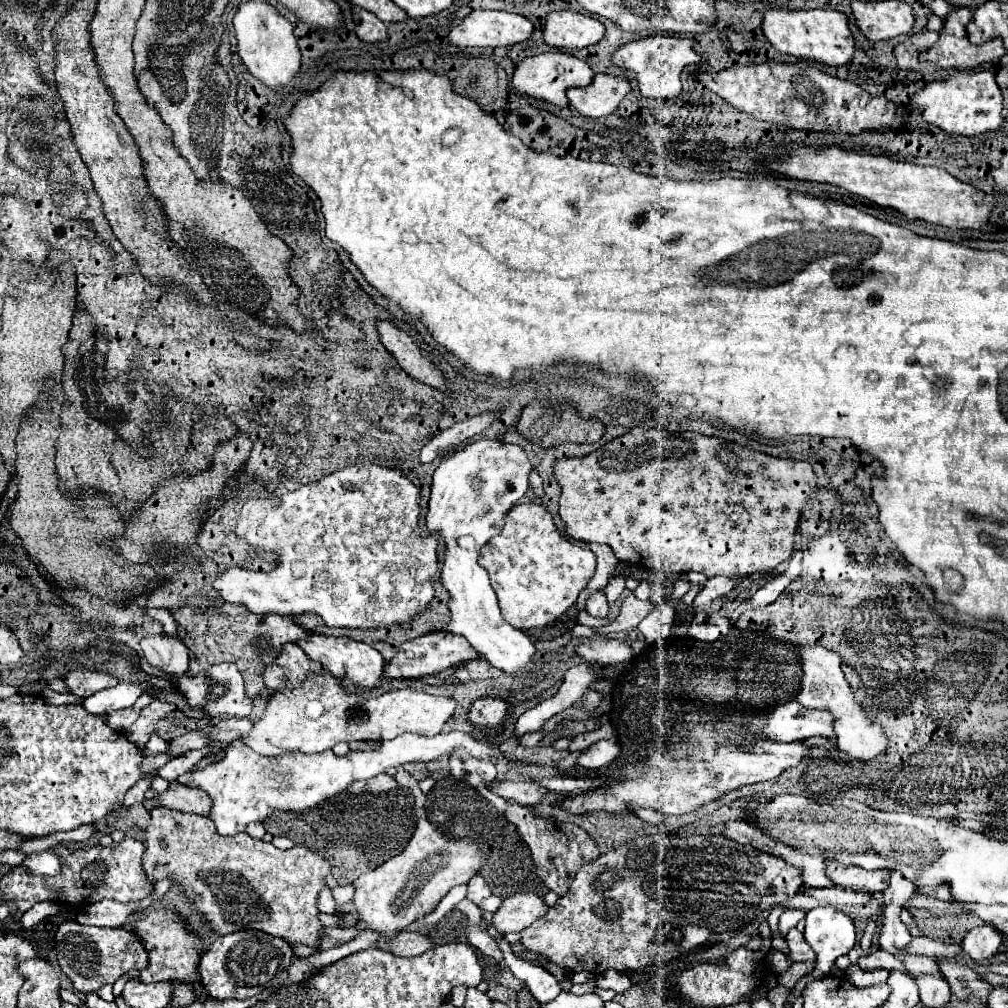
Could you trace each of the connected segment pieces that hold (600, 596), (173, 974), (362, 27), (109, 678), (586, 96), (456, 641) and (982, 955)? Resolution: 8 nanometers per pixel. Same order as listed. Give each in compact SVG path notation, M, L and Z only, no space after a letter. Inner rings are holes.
M595 591L593 595L589 595L589 599L587 599L587 611L593 617L607 617L609 605L607 605L607 599L605 599L603 591Z
M153 903L153 911L149 915L145 915L145 919L135 921L135 931L139 933L147 953L149 953L149 965L145 971L141 971L137 975L139 981L145 983L153 983L153 981L187 981L193 985L193 991L197 993L199 999L207 999L207 993L203 989L203 985L199 983L199 973L197 973L197 961L199 961L199 949L201 949L201 941L189 933L185 929L185 925L173 917L171 913L167 913L161 903Z
M359 11L357 17L353 13L353 21L355 21L355 33L359 39L367 41L367 43L375 43L375 41L385 41L387 39L387 25L383 21L379 21L371 11Z
M85 667L65 673L63 681L65 681L67 691L73 693L73 695L77 695L77 697L81 697L81 699L87 699L87 697L95 695L97 691L113 687L113 685L119 683L119 679L113 677L113 675L109 675L109 673L91 671L91 669L85 669Z
M595 75L593 83L587 87L567 89L569 105L585 117L605 117L613 113L621 99L631 91L629 81L623 75Z
M435 631L423 637L417 637L409 643L405 643L399 653L387 663L385 669L385 677L387 679L415 679L415 677L423 677L423 675L433 675L439 671L445 671L453 665L459 663L467 663L473 659L479 659L481 655L473 649L473 645L469 645L469 641L463 635L453 635L453 633L445 633L445 631Z
M985 923L985 925L981 925L981 927L971 929L971 931L965 935L961 947L963 947L965 953L971 955L977 963L981 963L981 961L985 961L989 955L995 955L995 953L999 951L999 947L1001 947L1001 943L1003 943L1003 937L1005 937L1005 933L1001 933L995 925Z

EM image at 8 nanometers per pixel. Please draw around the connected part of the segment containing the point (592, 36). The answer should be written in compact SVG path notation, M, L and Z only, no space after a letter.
M555 11L547 15L545 23L545 43L551 47L567 47L567 49L583 49L601 41L605 33L603 23L599 23L591 15L575 13L575 11Z

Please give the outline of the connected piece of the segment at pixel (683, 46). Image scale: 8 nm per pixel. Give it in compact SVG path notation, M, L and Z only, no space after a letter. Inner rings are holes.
M655 33L655 35L647 35L643 39L629 41L613 53L613 65L633 71L637 77L641 95L651 97L651 99L677 97L681 93L679 75L681 75L683 67L689 63L699 63L699 61L701 61L701 57L695 51L693 39L681 39L681 37L667 35L667 33Z

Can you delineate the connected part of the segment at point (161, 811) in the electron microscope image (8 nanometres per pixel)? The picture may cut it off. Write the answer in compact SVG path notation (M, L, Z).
M155 807L145 827L145 853L141 857L147 881L157 883L171 879L179 887L179 893L193 901L193 909L207 921L207 927L217 935L229 935L243 929L259 929L273 937L281 937L287 943L305 943L317 947L321 921L317 919L317 891L323 889L323 877L329 875L329 863L307 847L293 847L287 851L275 849L271 843L253 839L247 833L235 837L221 837L215 823L209 817L181 813L167 807Z

